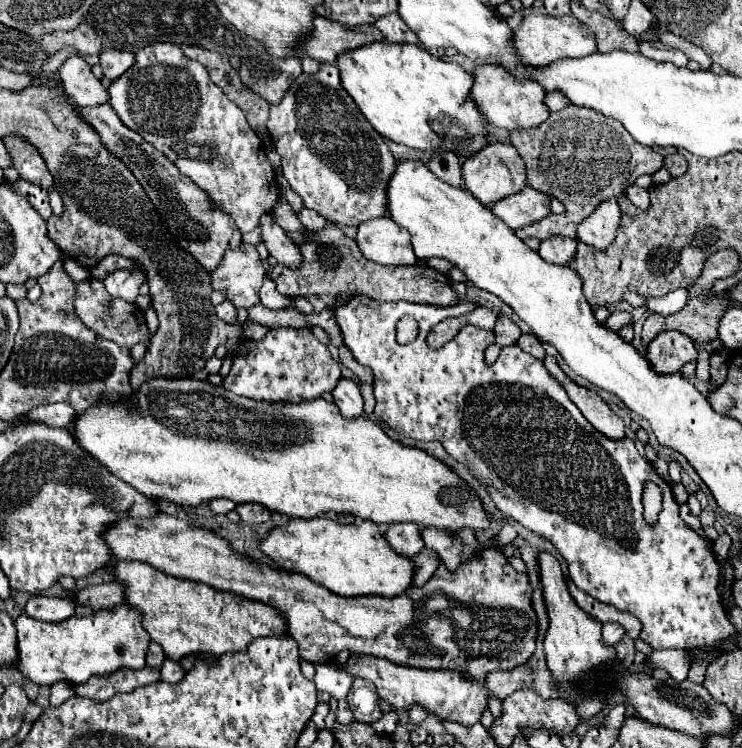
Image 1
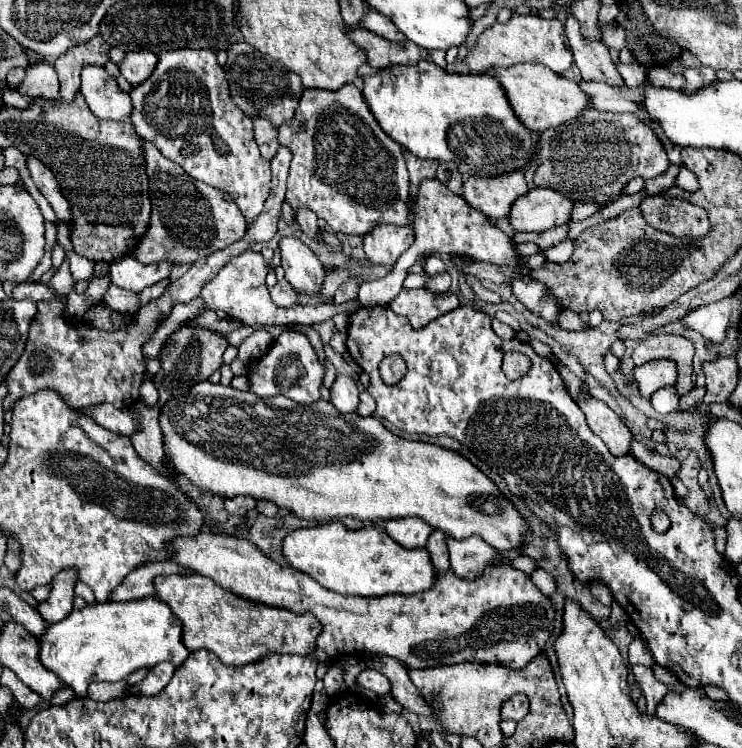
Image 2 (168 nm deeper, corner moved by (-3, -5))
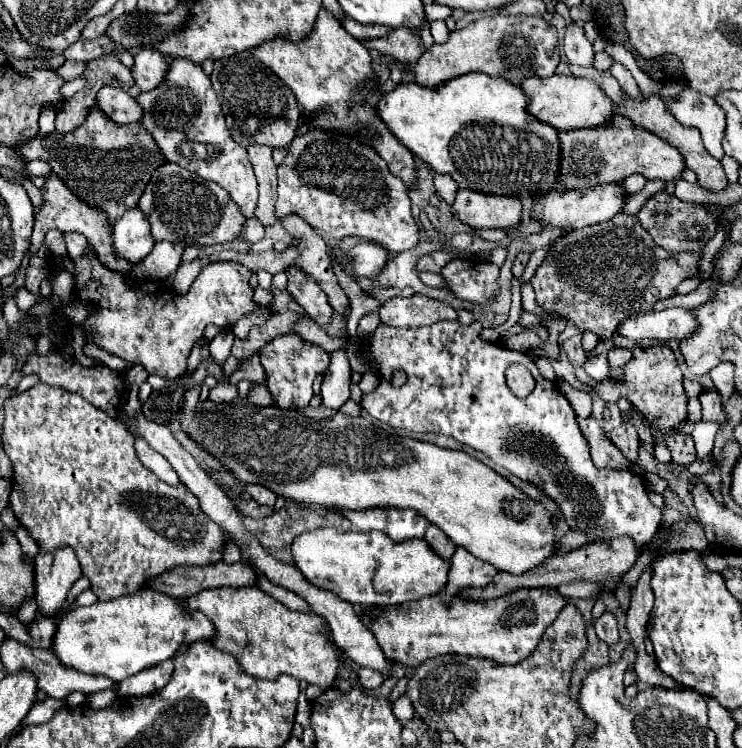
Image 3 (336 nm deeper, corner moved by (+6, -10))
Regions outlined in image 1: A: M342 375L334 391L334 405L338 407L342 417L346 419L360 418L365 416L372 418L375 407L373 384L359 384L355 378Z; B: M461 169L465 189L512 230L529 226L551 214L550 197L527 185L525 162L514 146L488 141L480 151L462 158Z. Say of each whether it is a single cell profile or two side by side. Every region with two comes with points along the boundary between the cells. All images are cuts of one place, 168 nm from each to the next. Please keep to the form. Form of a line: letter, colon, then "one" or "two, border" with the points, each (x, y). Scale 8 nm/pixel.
A: two, border (359, 384), (363, 400), (365, 415)
B: two, border (526, 184), (516, 193), (498, 199), (489, 207)

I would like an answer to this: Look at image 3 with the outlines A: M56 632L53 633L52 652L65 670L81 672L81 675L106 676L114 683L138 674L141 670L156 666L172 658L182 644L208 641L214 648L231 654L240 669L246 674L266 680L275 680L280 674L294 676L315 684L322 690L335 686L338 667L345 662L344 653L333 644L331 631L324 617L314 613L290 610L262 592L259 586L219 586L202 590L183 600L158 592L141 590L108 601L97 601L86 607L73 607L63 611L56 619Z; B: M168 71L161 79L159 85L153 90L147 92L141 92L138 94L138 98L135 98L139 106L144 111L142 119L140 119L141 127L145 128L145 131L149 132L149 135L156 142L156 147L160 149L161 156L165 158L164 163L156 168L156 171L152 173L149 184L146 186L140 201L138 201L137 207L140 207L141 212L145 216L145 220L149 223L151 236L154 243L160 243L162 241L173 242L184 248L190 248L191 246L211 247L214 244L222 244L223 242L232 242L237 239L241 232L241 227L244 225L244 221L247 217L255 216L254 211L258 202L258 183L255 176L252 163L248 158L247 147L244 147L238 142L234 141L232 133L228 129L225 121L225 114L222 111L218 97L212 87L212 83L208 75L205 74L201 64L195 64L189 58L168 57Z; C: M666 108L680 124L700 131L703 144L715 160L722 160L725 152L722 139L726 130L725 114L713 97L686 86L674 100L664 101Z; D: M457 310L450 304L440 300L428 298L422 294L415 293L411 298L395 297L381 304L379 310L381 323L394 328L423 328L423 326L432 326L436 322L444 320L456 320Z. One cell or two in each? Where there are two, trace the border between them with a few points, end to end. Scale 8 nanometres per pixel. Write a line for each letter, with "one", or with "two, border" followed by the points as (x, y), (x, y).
A: two, border (183, 600), (182, 608), (187, 613), (198, 610), (213, 625), (213, 634), (208, 640)
B: two, border (165, 161), (177, 163), (181, 167), (217, 183), (227, 192), (235, 206), (246, 217)
C: one
D: one

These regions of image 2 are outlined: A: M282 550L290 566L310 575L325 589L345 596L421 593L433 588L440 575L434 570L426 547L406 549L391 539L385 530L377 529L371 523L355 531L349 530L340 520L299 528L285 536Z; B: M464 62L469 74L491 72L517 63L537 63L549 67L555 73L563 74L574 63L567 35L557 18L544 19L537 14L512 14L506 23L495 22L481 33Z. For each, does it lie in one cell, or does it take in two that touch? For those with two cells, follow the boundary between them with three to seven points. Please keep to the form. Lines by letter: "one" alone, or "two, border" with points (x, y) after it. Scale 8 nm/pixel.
A: one
B: one

